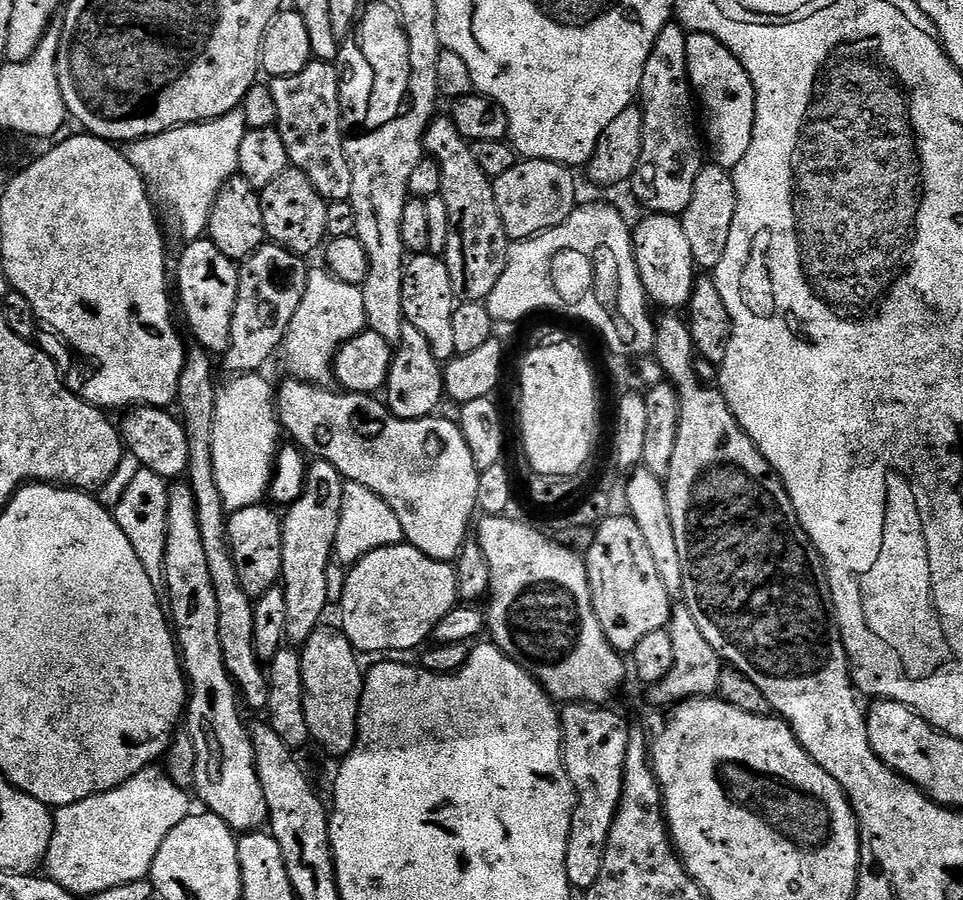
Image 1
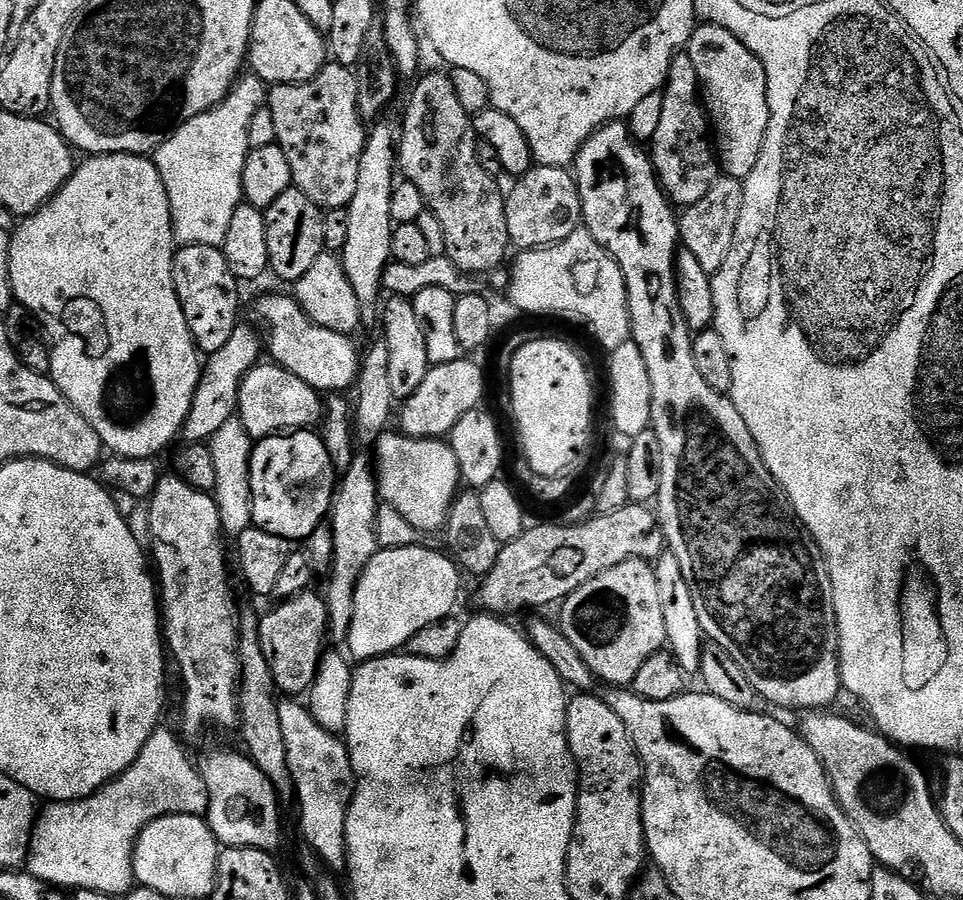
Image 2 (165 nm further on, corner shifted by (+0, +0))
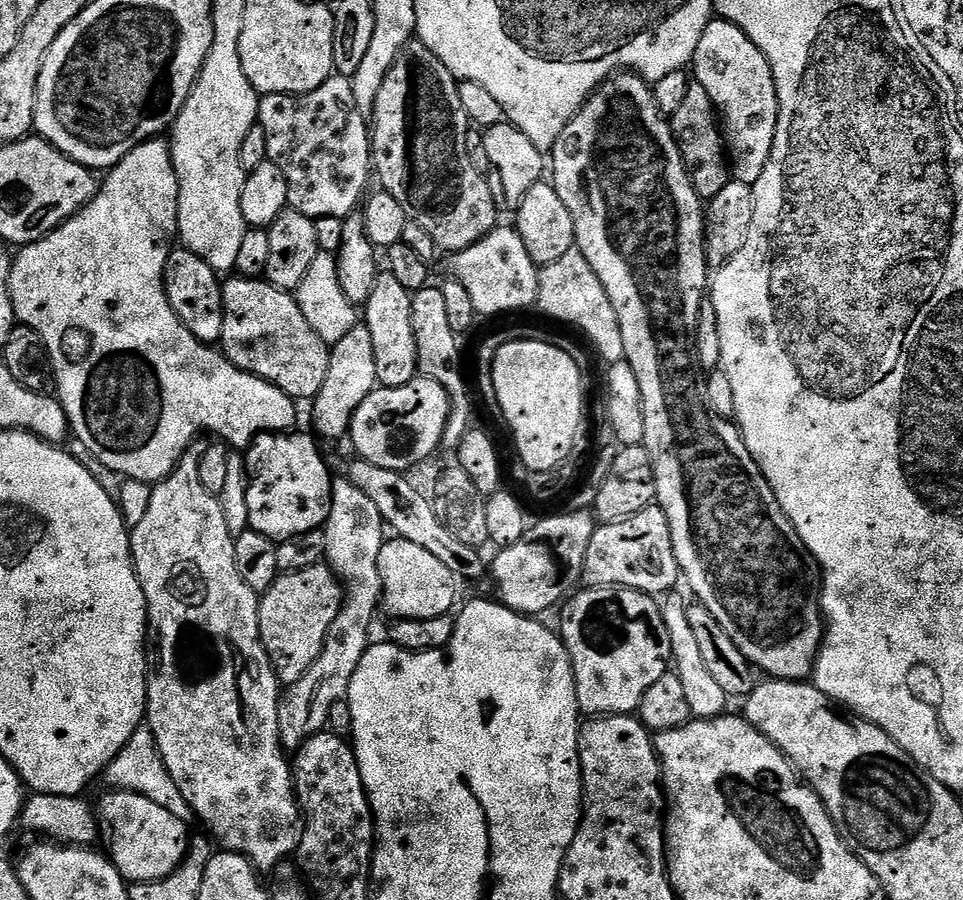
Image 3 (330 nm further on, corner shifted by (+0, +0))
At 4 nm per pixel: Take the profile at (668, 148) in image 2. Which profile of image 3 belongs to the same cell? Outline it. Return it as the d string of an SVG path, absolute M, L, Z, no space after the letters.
M689 83L686 96L679 103L678 110L670 114L670 123L694 190L700 195L701 201L712 200L714 194L718 194L718 190L722 190L722 186L729 182L730 160L726 155L726 141L718 127L718 113L710 94L706 94L700 84Z

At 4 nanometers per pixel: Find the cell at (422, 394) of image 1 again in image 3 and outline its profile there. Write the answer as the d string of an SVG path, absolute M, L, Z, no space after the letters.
M384 270L377 275L368 303L363 305L362 320L370 330L370 342L374 342L377 385L397 388L417 379L420 363L412 325L412 293L398 282L398 278L394 278L394 274Z

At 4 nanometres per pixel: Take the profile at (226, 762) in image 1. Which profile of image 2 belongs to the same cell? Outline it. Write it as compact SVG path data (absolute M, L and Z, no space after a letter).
M208 748L204 758L199 761L200 776L206 786L208 810L206 819L216 836L216 843L224 848L253 848L263 852L275 853L280 844L280 816L282 809L270 779L249 759L243 751L231 752L228 748Z

